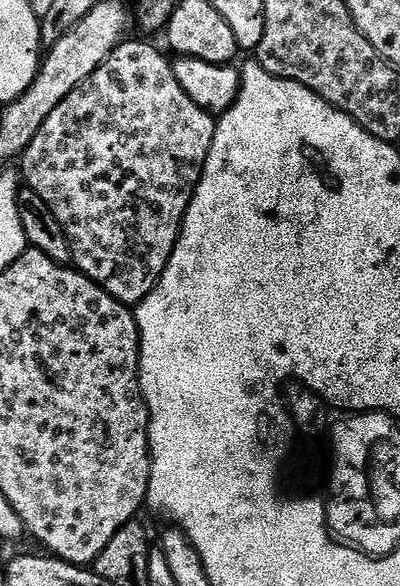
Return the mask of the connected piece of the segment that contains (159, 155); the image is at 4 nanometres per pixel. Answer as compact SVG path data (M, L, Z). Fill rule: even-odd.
M123 40L122 44L117 45L112 55L108 55L108 59L104 59L104 63L100 63L100 67L96 67L96 71L92 71L92 75L88 75L88 79L84 79L84 83L80 83L80 87L76 87L76 91L72 91L72 95L68 95L68 99L64 99L64 103L60 103L52 115L48 115L48 119L44 119L44 127L36 131L36 139L32 139L32 143L28 143L22 153L20 177L25 188L36 191L36 195L48 203L48 211L56 215L56 223L60 223L70 244L73 268L95 281L121 305L136 307L153 291L164 267L168 267L168 259L178 242L178 233L182 230L182 216L190 206L194 187L202 173L202 165L208 159L208 151L212 147L216 121L205 109L188 99L184 87L180 87L176 79L173 64L169 60L166 62L165 55L156 46L149 45L146 41L130 40Z

